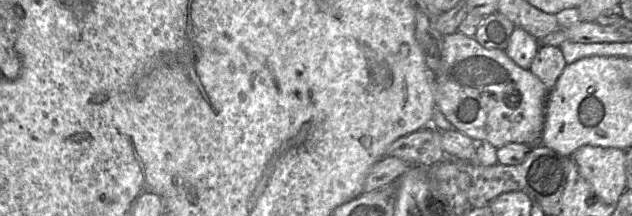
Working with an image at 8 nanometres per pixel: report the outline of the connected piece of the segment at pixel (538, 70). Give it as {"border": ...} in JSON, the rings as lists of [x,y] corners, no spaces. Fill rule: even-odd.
{"border":[[[544,46],[539,47],[529,70],[551,90],[566,65],[559,47]]]}

